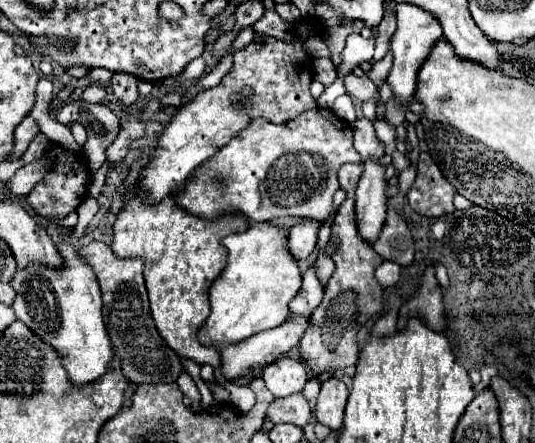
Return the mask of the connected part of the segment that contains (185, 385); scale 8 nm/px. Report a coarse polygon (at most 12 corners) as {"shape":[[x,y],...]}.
{"shape":[[188,373],[178,377],[180,391],[192,399],[192,411],[200,413],[200,393]]}

